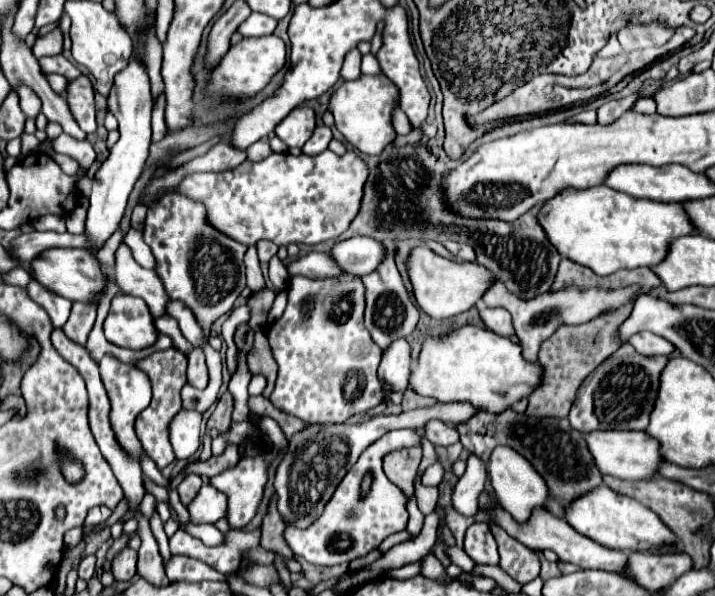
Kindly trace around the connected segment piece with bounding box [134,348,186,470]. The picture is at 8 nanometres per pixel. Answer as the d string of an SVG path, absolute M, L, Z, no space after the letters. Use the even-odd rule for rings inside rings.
M168 348L164 352L154 352L148 358L137 362L136 367L144 370L148 376L154 376L154 390L152 390L152 406L144 408L137 416L134 424L135 432L148 452L148 456L156 462L156 466L162 470L174 460L174 452L168 440L168 424L174 418L174 414L182 408L180 400L180 388L186 384L186 354L182 354L176 348Z

